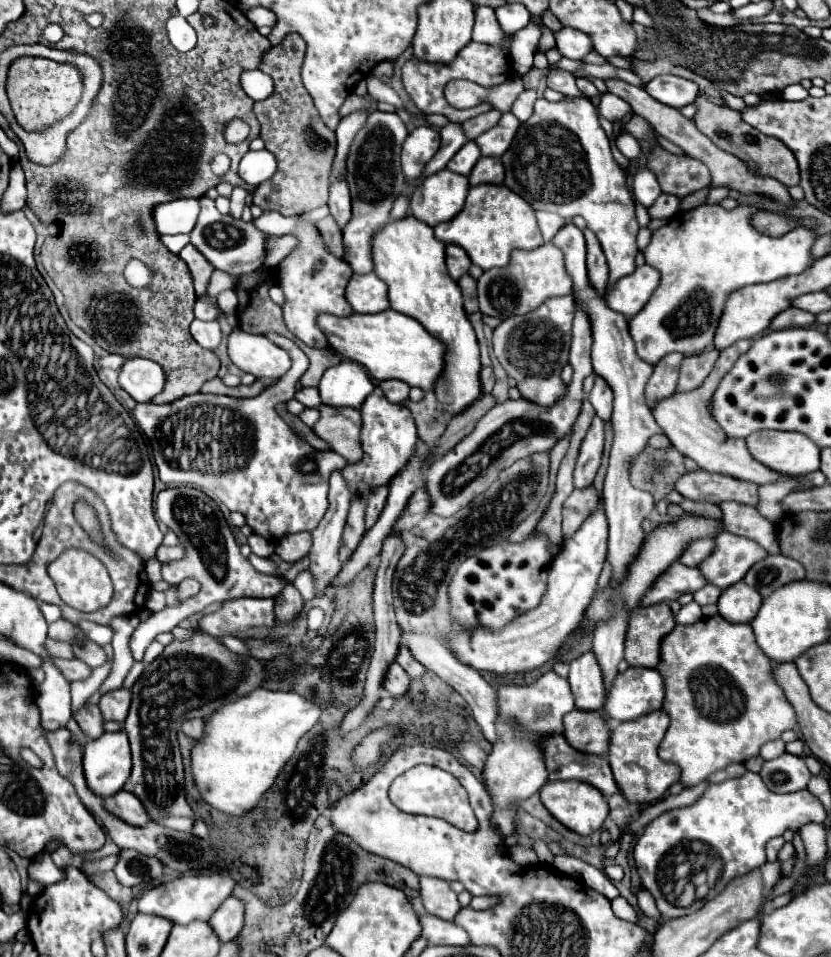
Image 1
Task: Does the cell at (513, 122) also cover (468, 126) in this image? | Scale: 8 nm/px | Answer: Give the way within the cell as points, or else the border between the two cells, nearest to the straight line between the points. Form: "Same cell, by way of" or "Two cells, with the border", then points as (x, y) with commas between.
Two cells, with the border (475, 140), (477, 139), (477, 137), (479, 137), (479, 135), (486, 133), (489, 129), (495, 127), (495, 125), (501, 123), (502, 114)

